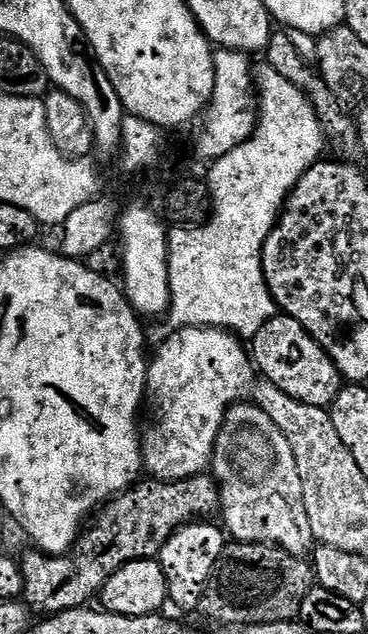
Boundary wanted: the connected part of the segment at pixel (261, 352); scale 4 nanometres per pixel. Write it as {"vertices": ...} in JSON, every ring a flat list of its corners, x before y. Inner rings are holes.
{"vertices":[[284,312,276,318,267,320,263,328,251,340,251,357,256,369,265,373,268,381,274,382,287,396,312,406,332,407,341,391,343,379,331,356,315,339,295,320]]}

